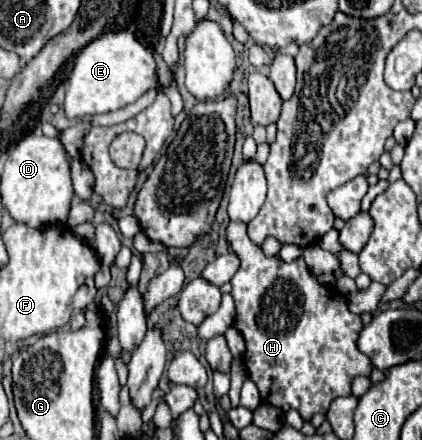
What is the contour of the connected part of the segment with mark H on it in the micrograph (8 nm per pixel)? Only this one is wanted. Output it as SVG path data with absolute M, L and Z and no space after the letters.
M230 223L226 229L226 241L230 249L240 257L240 269L232 277L232 297L236 301L234 327L242 333L246 341L244 365L248 377L256 383L264 403L270 403L284 413L296 409L304 421L310 421L314 413L326 413L332 399L340 395L350 395L350 383L354 377L368 377L372 371L370 359L358 351L356 339L362 329L360 315L348 311L346 297L330 287L324 287L310 275L302 257L292 263L284 263L278 257L268 259L258 245L254 245L246 235L244 223Z

